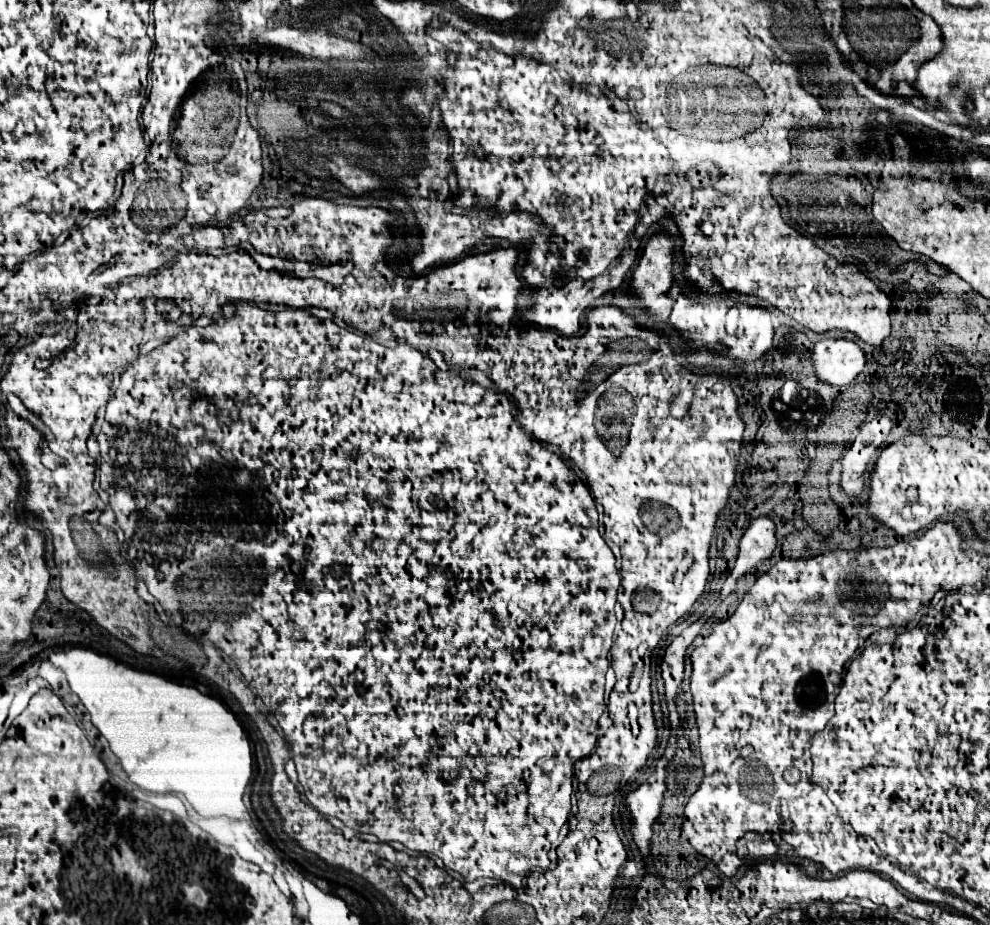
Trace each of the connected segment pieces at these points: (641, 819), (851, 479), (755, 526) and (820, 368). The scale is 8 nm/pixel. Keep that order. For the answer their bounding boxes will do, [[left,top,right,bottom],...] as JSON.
[[626,734,677,851],[840,439,880,497],[736,515,776,567],[812,339,866,385]]

